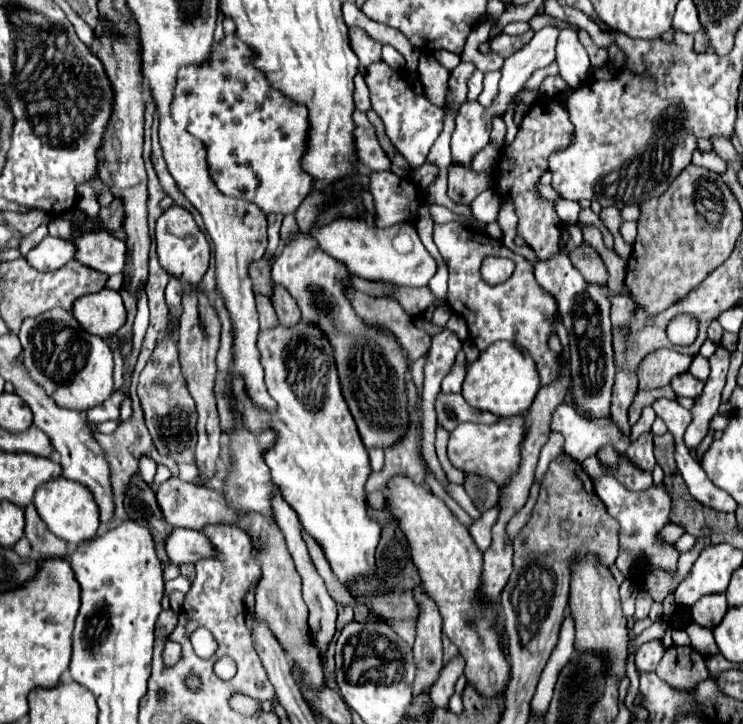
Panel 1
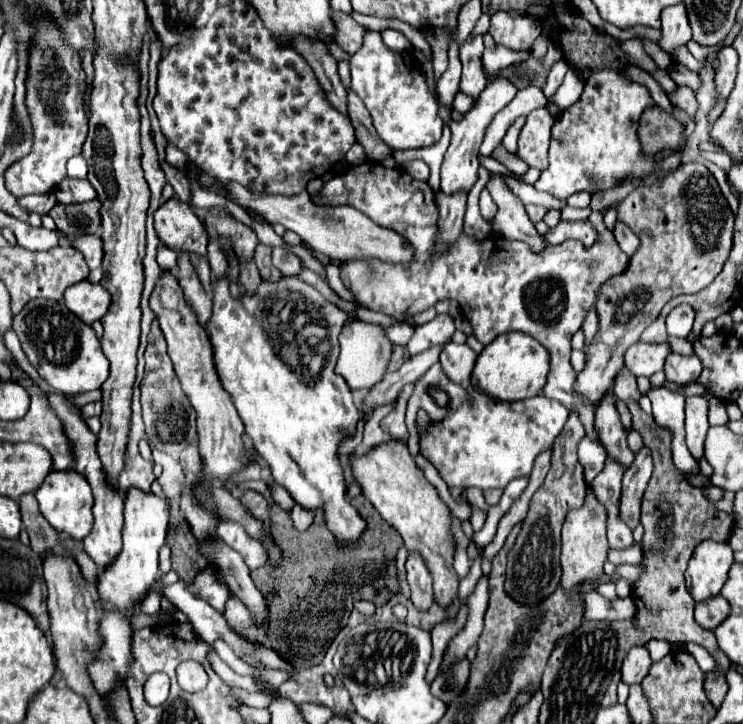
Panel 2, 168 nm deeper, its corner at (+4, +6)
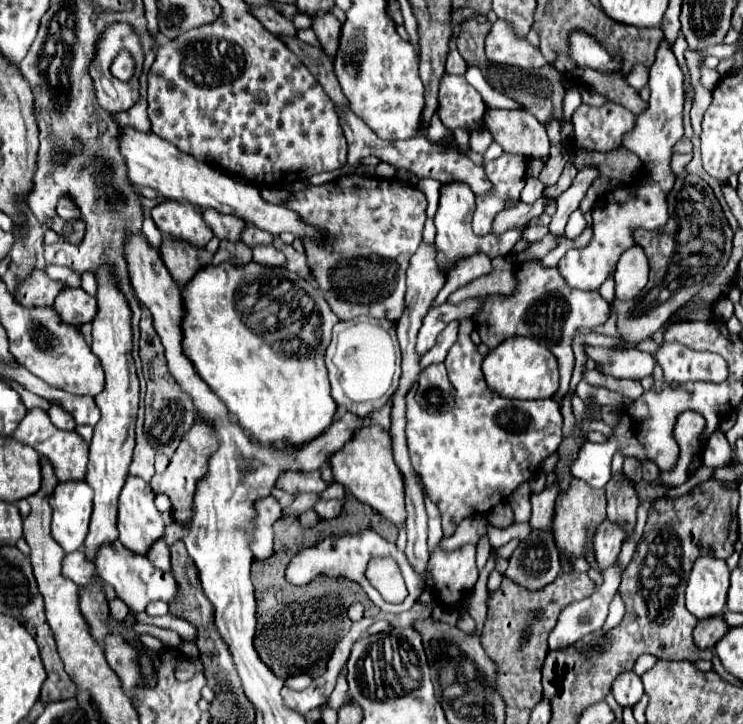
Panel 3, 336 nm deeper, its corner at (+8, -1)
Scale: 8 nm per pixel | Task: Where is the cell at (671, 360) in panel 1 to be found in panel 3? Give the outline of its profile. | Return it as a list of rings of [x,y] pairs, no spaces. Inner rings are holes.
[[[586,347],[586,355],[600,367],[602,375],[612,375],[618,379],[644,379],[652,375],[656,359],[650,353],[638,349],[610,351],[600,347]]]

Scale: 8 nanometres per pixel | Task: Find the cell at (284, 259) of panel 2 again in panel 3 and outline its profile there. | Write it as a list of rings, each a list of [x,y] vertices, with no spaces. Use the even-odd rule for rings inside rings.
[[[256,245],[252,249],[254,253],[254,261],[260,265],[268,265],[268,267],[282,267],[286,263],[286,257],[282,251],[278,251],[274,245]]]

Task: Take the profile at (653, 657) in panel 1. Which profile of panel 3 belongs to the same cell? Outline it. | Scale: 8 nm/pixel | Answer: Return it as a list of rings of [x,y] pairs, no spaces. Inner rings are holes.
[[[632,671],[622,673],[616,679],[616,683],[612,685],[612,693],[614,693],[614,699],[618,701],[618,705],[622,705],[622,707],[634,707],[640,701],[640,697],[644,695],[642,681]]]

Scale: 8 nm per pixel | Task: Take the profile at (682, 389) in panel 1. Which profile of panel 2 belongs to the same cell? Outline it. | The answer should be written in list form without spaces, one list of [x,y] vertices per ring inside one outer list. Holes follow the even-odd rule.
[[[672,354],[666,360],[664,372],[666,372],[668,382],[674,382],[674,384],[692,384],[692,382],[698,380],[698,376],[702,372],[702,362],[698,360],[698,356]]]

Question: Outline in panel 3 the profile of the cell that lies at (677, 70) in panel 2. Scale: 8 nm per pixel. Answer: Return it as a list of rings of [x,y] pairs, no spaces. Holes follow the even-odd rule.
[[[700,63],[700,73],[700,81],[702,85],[708,87],[708,89],[714,89],[716,83],[720,79],[720,73],[718,73],[716,69],[706,67],[704,63]]]

